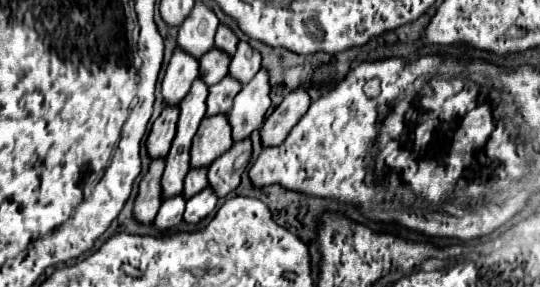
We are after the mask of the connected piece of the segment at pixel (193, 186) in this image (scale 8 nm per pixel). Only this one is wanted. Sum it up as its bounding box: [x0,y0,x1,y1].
[181,168,207,200]

